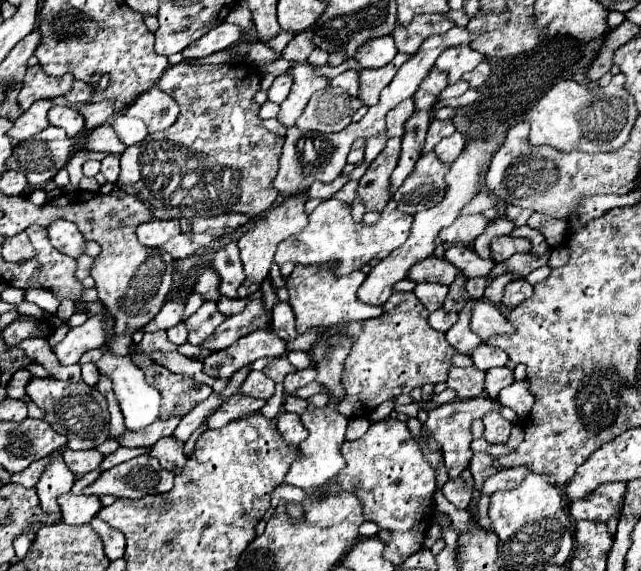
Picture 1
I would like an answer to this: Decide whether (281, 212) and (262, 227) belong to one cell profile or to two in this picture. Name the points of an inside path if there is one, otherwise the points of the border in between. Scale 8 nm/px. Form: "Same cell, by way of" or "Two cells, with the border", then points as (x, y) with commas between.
Same cell, by way of (274, 224)

